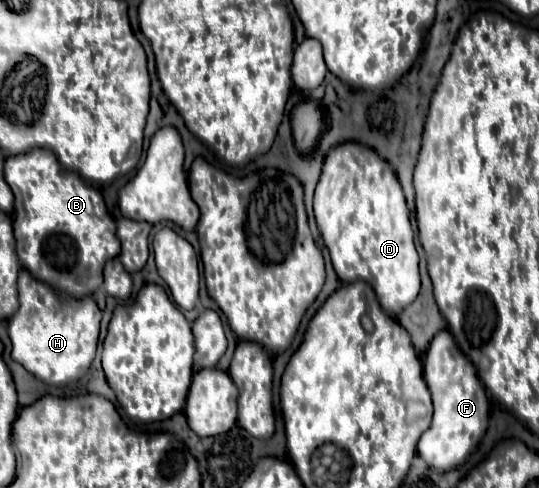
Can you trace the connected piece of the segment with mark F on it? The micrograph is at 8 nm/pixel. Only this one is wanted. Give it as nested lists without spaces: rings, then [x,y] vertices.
[[[441,329],[429,343],[423,361],[423,379],[431,391],[435,411],[431,427],[419,437],[417,451],[425,457],[427,465],[437,471],[455,469],[467,461],[469,453],[485,435],[489,413],[487,391],[477,377],[473,361],[461,353],[447,329]]]

